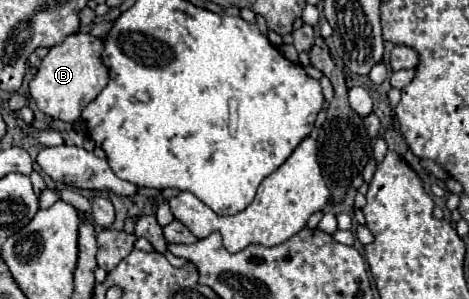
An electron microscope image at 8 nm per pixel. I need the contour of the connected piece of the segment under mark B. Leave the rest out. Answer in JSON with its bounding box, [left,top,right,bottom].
[30,32,108,122]

